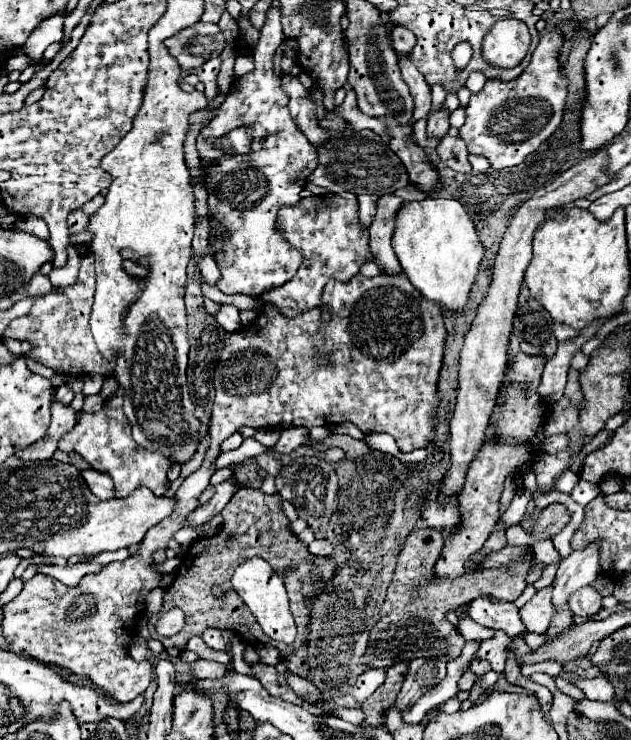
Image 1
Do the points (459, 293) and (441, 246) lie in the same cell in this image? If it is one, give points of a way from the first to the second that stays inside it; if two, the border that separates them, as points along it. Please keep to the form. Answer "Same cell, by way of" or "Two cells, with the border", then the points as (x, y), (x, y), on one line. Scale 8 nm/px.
Same cell, by way of (443, 270)

